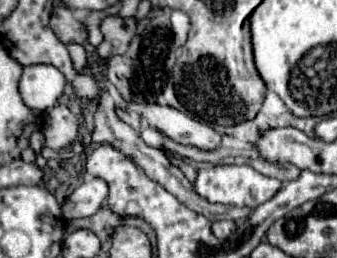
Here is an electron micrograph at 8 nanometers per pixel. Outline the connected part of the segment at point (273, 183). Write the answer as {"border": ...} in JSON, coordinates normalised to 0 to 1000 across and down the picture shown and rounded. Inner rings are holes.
{"border":[[[629,643],[629,651],[593,651],[570,721],[588,744],[588,760],[623,783],[653,783],[653,791],[706,798],[706,806],[718,798],[760,806],[766,791],[783,791],[789,775],[801,775],[825,744],[825,729],[837,729],[837,705],[801,682],[777,682],[742,643]]]}

